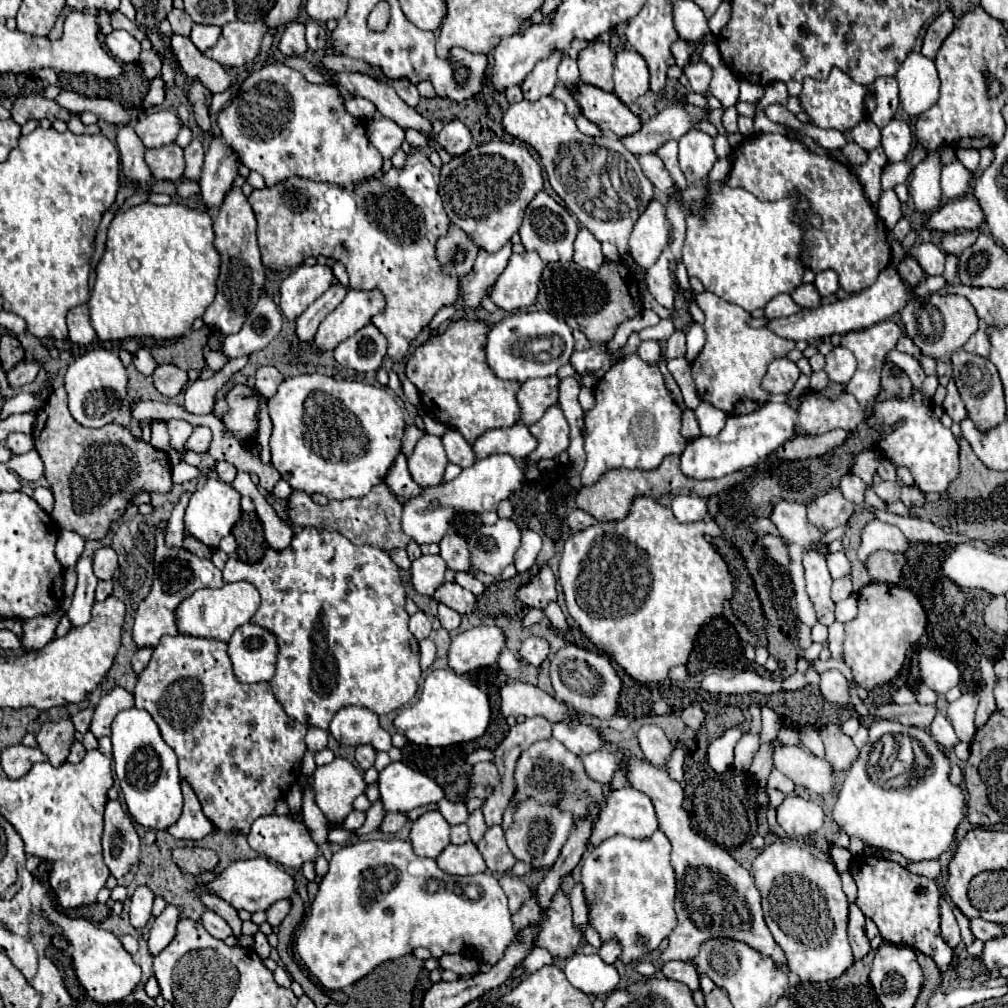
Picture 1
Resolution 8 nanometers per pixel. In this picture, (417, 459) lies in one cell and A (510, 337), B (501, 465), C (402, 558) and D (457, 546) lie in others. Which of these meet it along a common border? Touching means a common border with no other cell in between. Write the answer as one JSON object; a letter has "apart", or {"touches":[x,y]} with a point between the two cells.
{"A":"apart","B":{"touches":[433,485]},"C":"apart","D":"apart"}

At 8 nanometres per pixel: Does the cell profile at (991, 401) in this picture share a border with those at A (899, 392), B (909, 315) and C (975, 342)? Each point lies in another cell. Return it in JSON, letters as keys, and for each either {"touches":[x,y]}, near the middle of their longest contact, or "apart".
{"A":"apart","B":{"touches":[953,352]},"C":{"touches":[973,353]}}

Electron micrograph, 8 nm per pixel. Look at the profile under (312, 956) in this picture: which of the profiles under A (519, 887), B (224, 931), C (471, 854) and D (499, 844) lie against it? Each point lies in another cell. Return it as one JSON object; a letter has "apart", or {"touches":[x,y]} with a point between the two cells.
{"A":{"touches":[505,893]},"B":"apart","C":{"touches":[456,874]},"D":{"touches":[492,872]}}

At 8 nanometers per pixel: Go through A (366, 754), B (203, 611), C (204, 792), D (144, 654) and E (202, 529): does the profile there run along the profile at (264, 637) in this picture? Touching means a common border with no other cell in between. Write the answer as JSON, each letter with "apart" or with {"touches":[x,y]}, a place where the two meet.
{"A":"apart","B":{"touches":[237,628]},"C":{"touches":[235,672]},"D":"apart","E":"apart"}

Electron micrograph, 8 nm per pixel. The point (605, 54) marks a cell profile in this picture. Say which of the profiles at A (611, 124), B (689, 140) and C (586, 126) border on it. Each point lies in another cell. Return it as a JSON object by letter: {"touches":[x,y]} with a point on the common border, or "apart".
{"A":{"touches":[596,87]},"B":"apart","C":"apart"}

